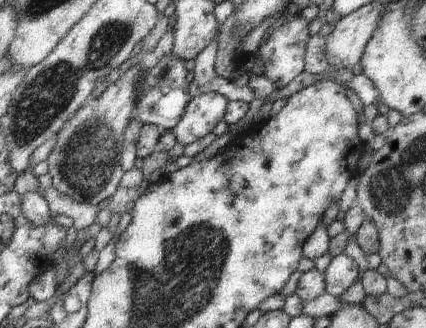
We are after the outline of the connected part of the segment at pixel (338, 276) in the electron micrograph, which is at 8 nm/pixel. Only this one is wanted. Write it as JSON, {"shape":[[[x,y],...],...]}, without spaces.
{"shape":[[[345,254],[335,256],[323,272],[324,293],[336,298],[356,281],[358,272],[355,262]]]}

